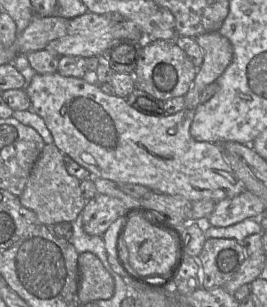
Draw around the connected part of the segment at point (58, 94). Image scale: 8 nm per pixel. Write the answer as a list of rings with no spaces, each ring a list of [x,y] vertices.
[[[218,31],[201,34],[195,40],[203,51],[203,63],[184,96],[183,108],[173,115],[145,115],[122,98],[107,95],[96,82],[84,78],[64,77],[58,72],[35,74],[26,88],[31,110],[39,115],[54,138],[54,144],[65,155],[86,168],[93,177],[111,180],[117,184],[138,184],[162,194],[182,196],[193,202],[211,199],[215,202],[233,198],[246,190],[232,167],[223,157],[220,144],[197,141],[190,134],[190,126],[202,91],[224,73],[233,60],[233,46]]]

